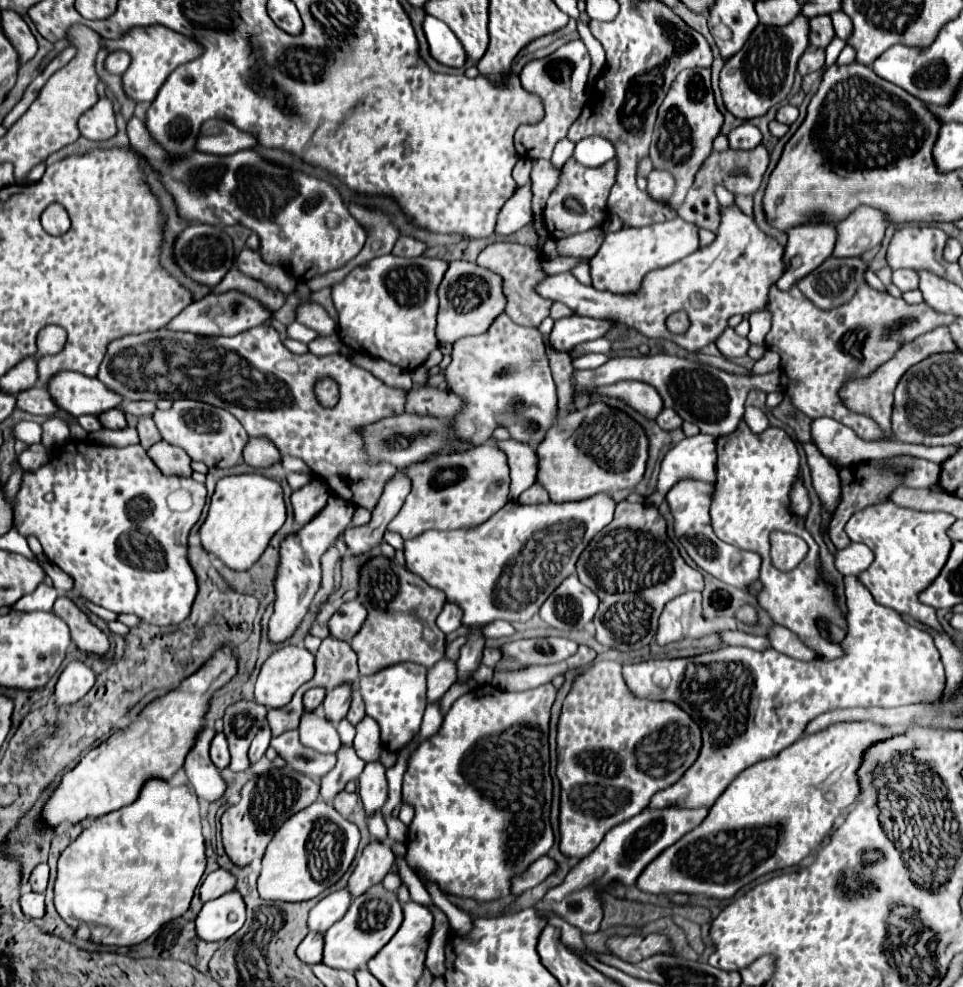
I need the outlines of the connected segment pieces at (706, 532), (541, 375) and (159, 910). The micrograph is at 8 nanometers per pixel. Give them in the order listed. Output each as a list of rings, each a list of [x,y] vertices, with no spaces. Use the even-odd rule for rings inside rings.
[[[682,481],[670,489],[670,493],[666,495],[666,501],[668,501],[670,513],[674,517],[674,533],[680,539],[686,553],[692,557],[692,561],[700,569],[708,571],[710,575],[714,575],[716,579],[720,579],[728,585],[734,585],[734,587],[746,591],[760,579],[760,555],[756,555],[752,551],[736,549],[736,547],[720,541],[714,535],[714,531],[710,527],[710,515],[708,515],[710,491],[712,491],[712,485],[698,483],[698,481]]]
[[[504,313],[492,323],[490,331],[462,337],[452,347],[452,361],[442,369],[442,375],[448,389],[462,399],[460,411],[452,417],[454,439],[458,443],[480,445],[490,439],[496,427],[506,427],[512,439],[536,449],[560,415],[556,383],[540,331],[516,325]]]
[[[148,779],[142,789],[140,795],[134,803],[116,809],[112,813],[106,813],[102,817],[96,817],[60,855],[58,859],[58,877],[56,877],[56,885],[54,885],[54,905],[56,911],[60,913],[60,917],[74,929],[78,929],[80,925],[88,925],[90,927],[90,935],[92,941],[102,943],[102,945],[136,945],[144,939],[148,939],[152,933],[156,933],[166,921],[176,919],[178,915],[182,915],[188,905],[190,899],[194,895],[196,885],[200,883],[200,877],[204,875],[206,869],[206,843],[204,843],[204,835],[202,835],[202,825],[200,825],[200,817],[198,817],[198,797],[194,795],[194,791],[190,789],[190,785],[180,785],[180,787],[172,787],[168,781],[164,779]]]

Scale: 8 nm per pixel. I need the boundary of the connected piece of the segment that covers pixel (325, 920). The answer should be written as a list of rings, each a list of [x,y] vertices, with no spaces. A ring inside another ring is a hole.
[[[340,889],[340,891],[334,891],[334,893],[326,895],[310,911],[308,927],[312,931],[326,933],[330,925],[334,925],[338,919],[342,919],[342,915],[346,913],[346,907],[350,907],[350,901],[352,901],[352,897],[350,897],[348,889]]]

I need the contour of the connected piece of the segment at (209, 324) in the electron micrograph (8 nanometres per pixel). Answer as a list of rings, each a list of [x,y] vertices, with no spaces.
[[[226,291],[226,293],[210,293],[194,303],[190,303],[184,311],[180,311],[166,329],[170,331],[190,331],[196,335],[236,335],[250,327],[262,325],[272,313],[266,311],[256,299],[240,293],[240,291]]]

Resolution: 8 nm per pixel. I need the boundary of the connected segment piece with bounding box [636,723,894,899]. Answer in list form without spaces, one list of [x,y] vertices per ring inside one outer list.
[[[838,723],[814,735],[800,737],[796,743],[780,751],[772,759],[764,759],[754,767],[748,767],[730,783],[720,799],[710,807],[706,819],[680,841],[662,851],[638,877],[636,885],[640,891],[654,895],[660,893],[686,893],[704,895],[714,899],[730,899],[738,889],[748,885],[760,875],[776,869],[798,865],[804,857],[816,849],[824,835],[830,831],[834,819],[842,809],[850,807],[858,797],[856,769],[862,761],[862,753],[876,741],[894,735],[890,729],[874,723]]]

